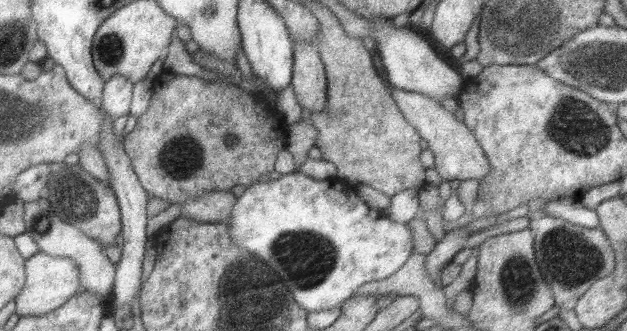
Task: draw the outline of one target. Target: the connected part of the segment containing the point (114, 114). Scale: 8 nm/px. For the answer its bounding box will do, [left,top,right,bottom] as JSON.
[104,74,136,121]

